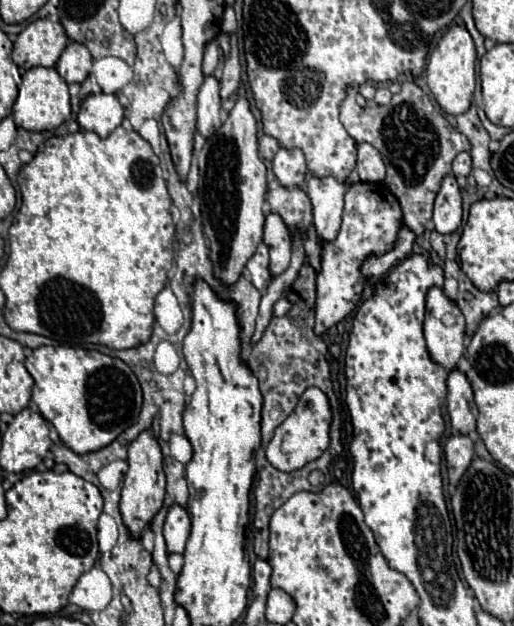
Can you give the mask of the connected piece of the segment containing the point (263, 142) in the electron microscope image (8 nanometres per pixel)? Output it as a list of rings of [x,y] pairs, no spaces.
[[[263,135],[263,137],[259,139],[259,151],[261,151],[261,155],[263,155],[265,159],[273,159],[273,155],[277,153],[277,149],[279,149],[279,143],[277,143],[273,137]]]

